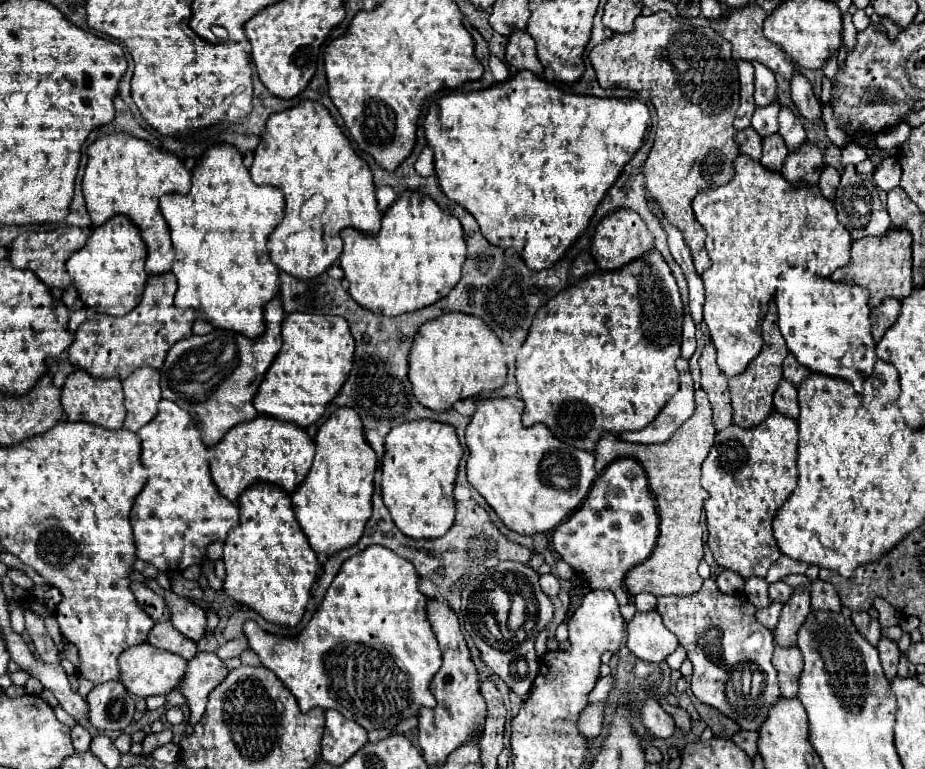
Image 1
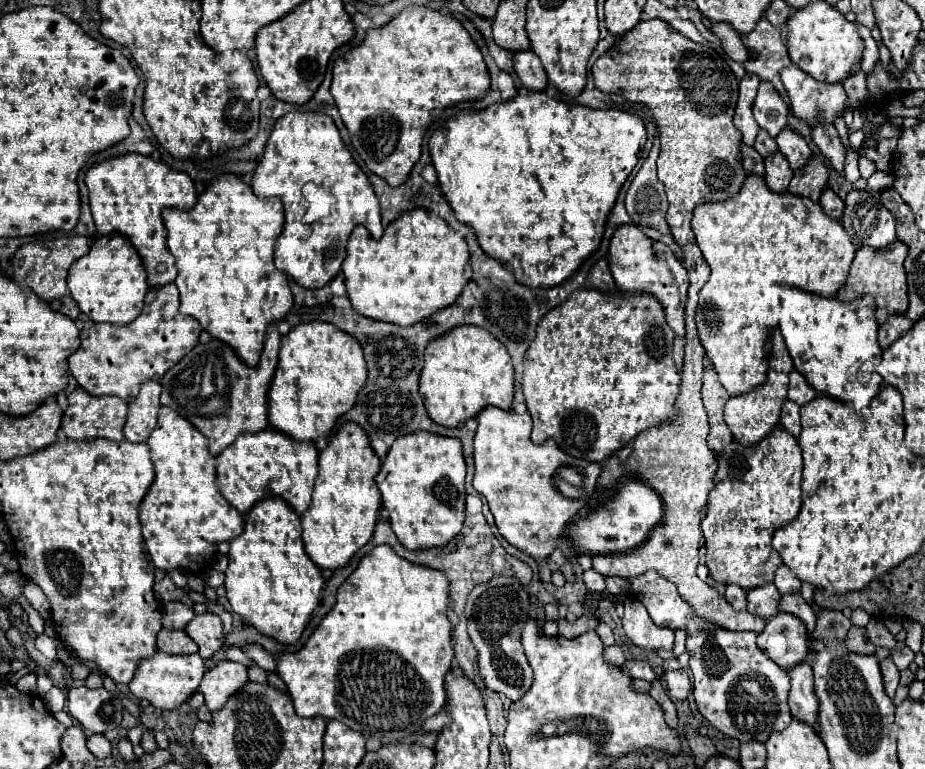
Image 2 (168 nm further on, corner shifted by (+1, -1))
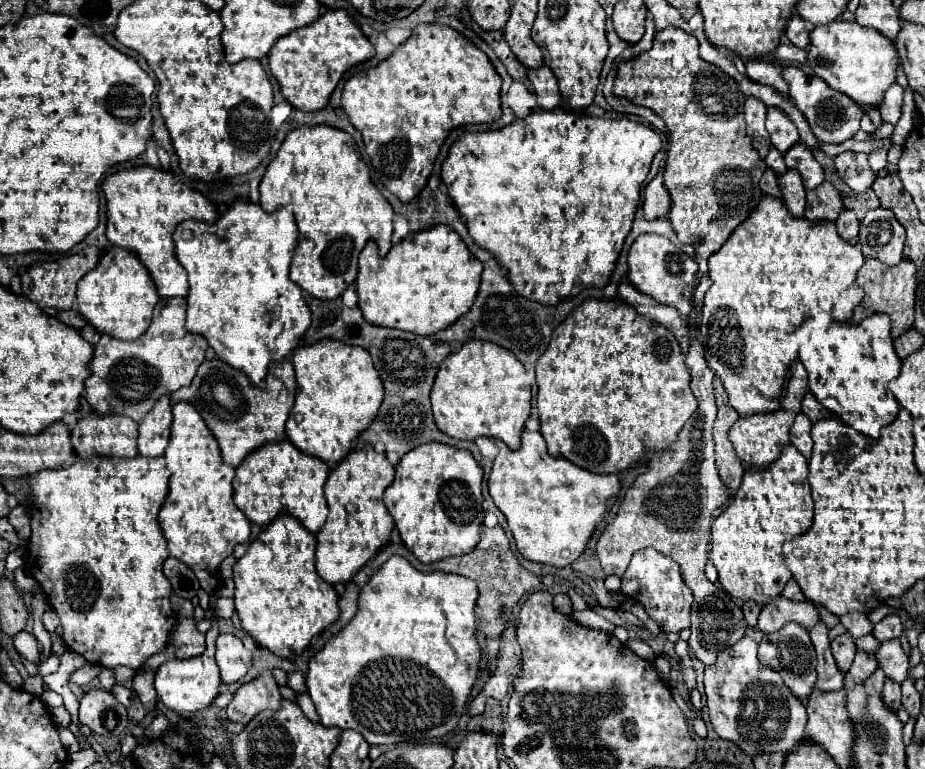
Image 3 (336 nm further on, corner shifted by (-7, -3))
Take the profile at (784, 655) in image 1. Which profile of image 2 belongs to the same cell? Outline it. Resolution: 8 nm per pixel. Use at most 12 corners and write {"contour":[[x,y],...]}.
{"contour":[[807,662],[789,670],[793,718],[817,734],[819,698]]}

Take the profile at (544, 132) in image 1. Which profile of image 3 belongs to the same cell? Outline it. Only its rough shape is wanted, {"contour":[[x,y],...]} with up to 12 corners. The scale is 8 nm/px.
{"contour":[[535,108],[441,180],[517,294],[605,286],[661,136]]}

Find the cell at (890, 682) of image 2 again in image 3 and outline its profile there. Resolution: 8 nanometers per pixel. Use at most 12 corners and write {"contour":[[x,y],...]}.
{"contour":[[887,678],[883,700],[891,710],[901,708],[901,684]]}

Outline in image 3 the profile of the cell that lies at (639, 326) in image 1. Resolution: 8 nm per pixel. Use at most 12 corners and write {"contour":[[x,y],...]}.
{"contour":[[587,298],[537,360],[551,456],[595,474],[697,410],[677,338]]}

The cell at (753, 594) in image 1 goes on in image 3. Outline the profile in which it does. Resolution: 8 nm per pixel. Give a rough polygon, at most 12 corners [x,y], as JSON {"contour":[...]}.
{"contour":[[777,596],[761,608],[757,628],[777,632],[787,622],[809,630],[819,616],[811,602]]}

